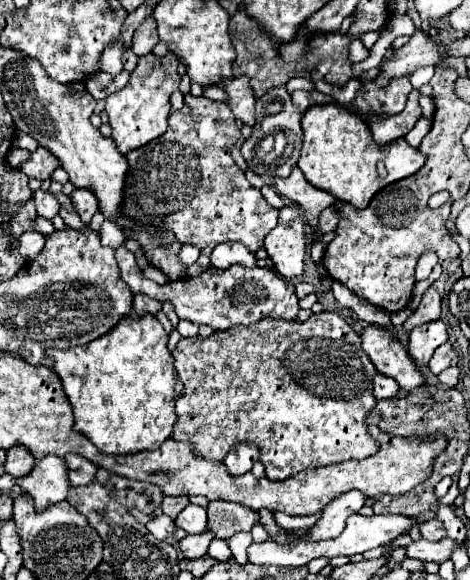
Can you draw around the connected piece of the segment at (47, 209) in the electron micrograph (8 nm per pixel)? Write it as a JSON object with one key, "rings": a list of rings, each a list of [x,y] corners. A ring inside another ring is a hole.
{"rings":[[[36,193],[34,201],[36,201],[38,215],[44,219],[52,219],[60,211],[60,203],[58,203],[54,193]]]}

